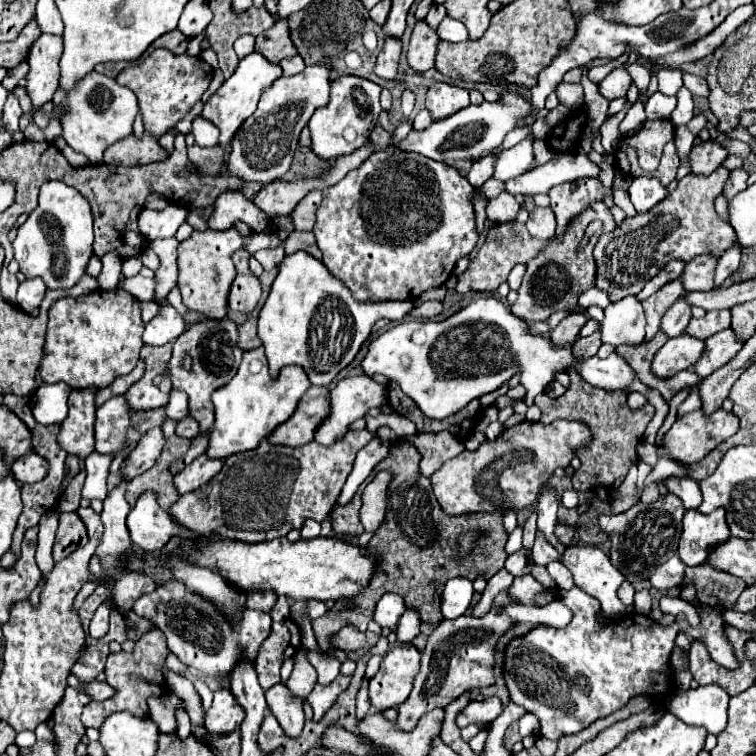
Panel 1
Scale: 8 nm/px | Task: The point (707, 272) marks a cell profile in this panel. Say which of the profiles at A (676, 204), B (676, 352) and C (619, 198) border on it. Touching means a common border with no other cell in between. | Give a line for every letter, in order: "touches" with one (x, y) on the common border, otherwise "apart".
A: touches (703, 254)
B: apart
C: apart

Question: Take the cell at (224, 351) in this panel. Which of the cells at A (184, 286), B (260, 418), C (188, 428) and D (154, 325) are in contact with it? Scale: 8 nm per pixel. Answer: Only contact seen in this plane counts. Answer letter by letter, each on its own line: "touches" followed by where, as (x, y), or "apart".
A: touches (216, 320)
B: touches (219, 388)
C: touches (196, 422)
D: touches (179, 336)

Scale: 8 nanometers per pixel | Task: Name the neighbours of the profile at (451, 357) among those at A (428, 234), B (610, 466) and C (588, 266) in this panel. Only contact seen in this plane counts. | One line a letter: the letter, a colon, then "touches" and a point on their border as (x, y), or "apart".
A: apart
B: touches (591, 384)
C: touches (518, 315)

